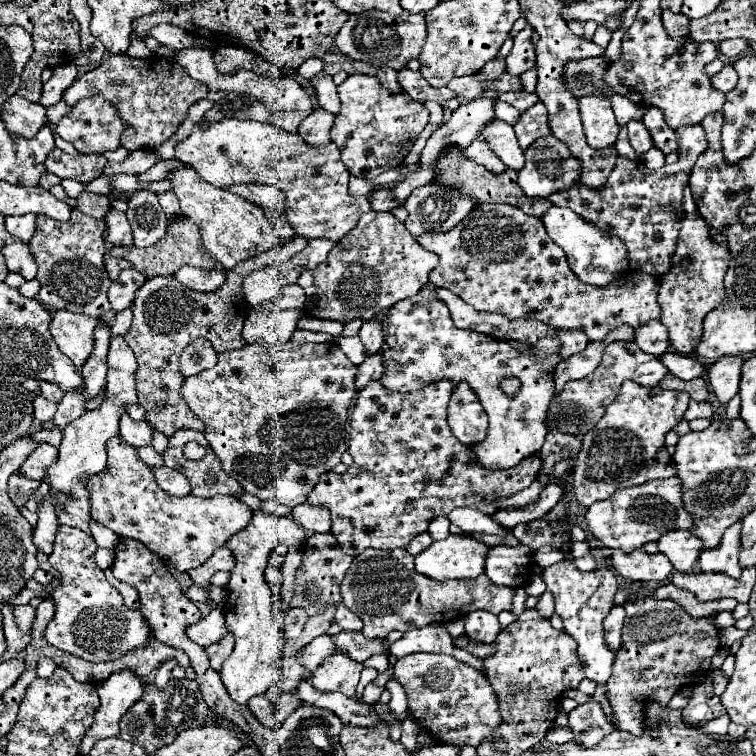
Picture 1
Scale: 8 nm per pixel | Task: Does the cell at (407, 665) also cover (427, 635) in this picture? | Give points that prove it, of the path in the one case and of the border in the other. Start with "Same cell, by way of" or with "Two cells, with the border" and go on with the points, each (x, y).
Two cells, with the border (398, 658), (420, 652), (445, 654), (453, 656), (456, 660), (468, 664), (468, 666), (475, 668), (478, 672), (485, 674)

